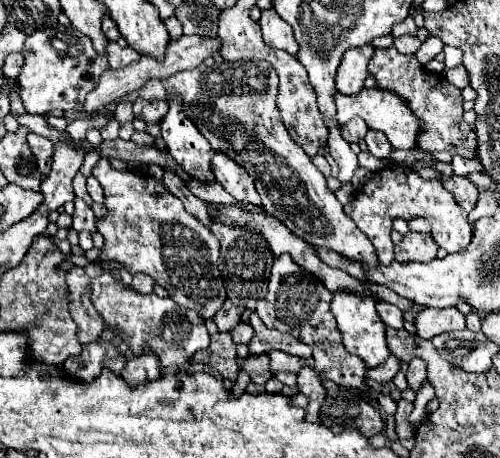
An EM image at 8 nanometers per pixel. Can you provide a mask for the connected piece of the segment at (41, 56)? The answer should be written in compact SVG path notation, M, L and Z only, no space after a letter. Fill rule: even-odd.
M62 27L56 37L50 33L54 31L34 31L26 37L22 49L24 65L18 73L18 85L24 109L32 115L48 115L56 109L80 111L80 103L84 103L88 91L96 87L98 77L104 73L104 69L108 69L108 59L100 59L92 43L88 43L88 39L84 39L78 31Z

